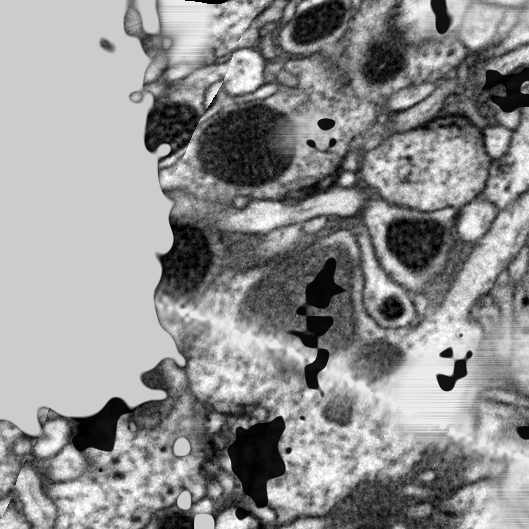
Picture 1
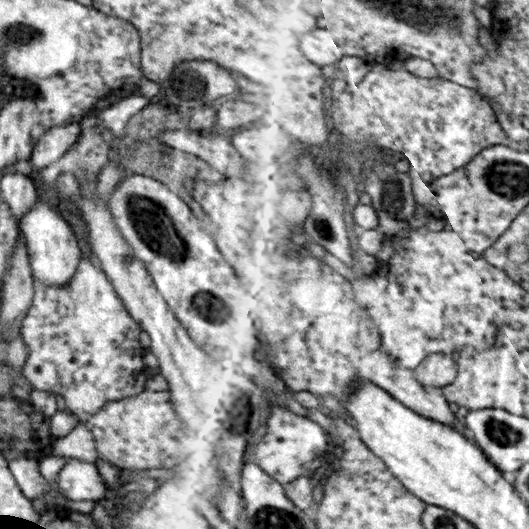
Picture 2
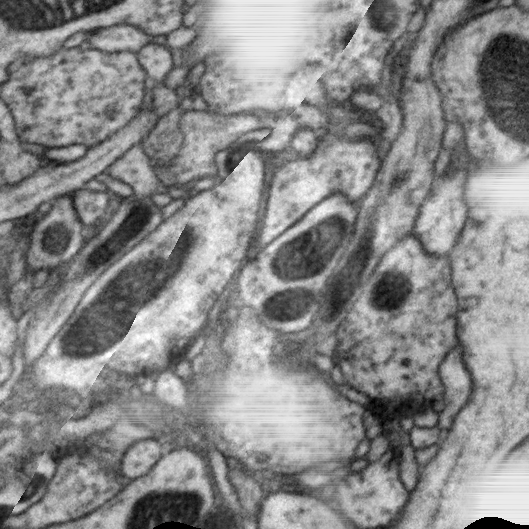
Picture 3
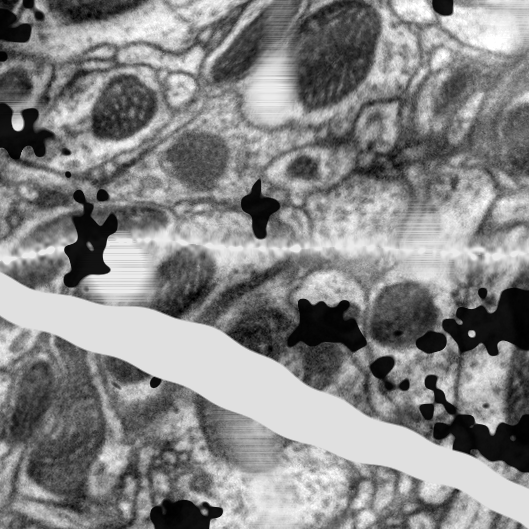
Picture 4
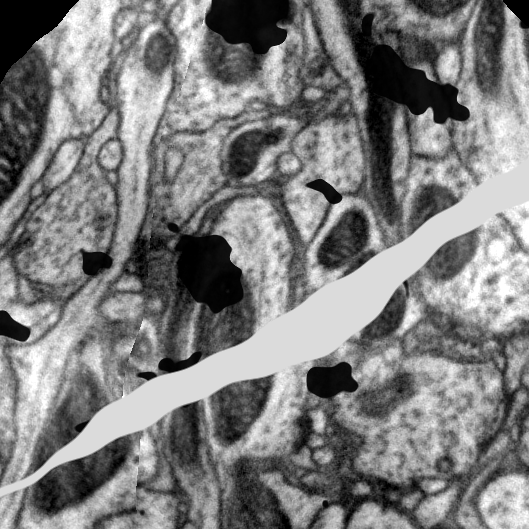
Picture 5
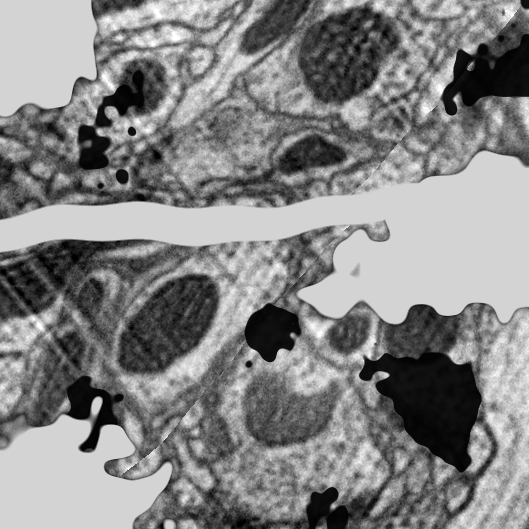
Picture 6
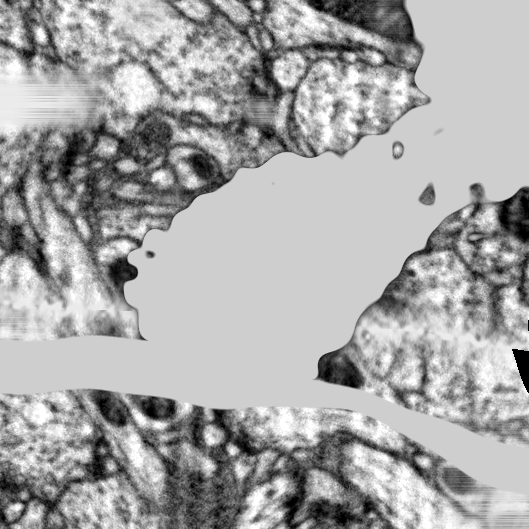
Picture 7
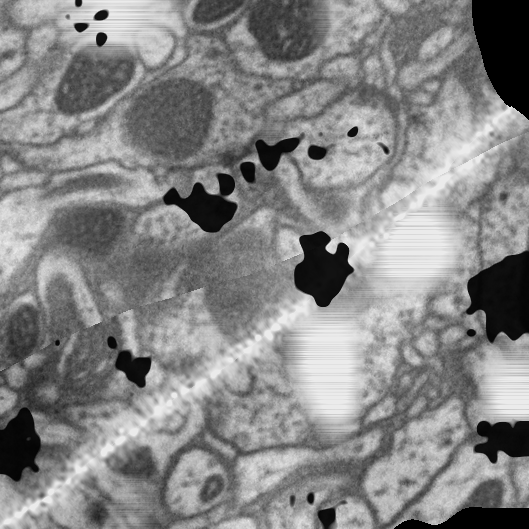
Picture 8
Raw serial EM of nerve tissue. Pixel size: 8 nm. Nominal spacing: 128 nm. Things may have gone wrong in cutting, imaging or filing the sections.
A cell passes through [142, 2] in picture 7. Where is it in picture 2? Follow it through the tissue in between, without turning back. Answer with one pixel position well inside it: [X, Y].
[251, 19]

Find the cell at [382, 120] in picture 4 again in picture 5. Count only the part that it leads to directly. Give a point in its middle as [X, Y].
[317, 69]

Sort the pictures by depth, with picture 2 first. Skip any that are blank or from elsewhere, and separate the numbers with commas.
2, 7, 3, 5, 6, 4, 8, 1

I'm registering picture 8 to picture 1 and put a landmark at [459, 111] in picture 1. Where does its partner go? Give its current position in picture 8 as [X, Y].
[373, 74]

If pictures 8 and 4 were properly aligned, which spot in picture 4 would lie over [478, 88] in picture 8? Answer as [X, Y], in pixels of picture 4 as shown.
[503, 152]

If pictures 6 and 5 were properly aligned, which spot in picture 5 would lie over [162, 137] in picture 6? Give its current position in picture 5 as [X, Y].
[123, 237]

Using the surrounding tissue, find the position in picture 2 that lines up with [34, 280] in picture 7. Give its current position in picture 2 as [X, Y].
[61, 217]

